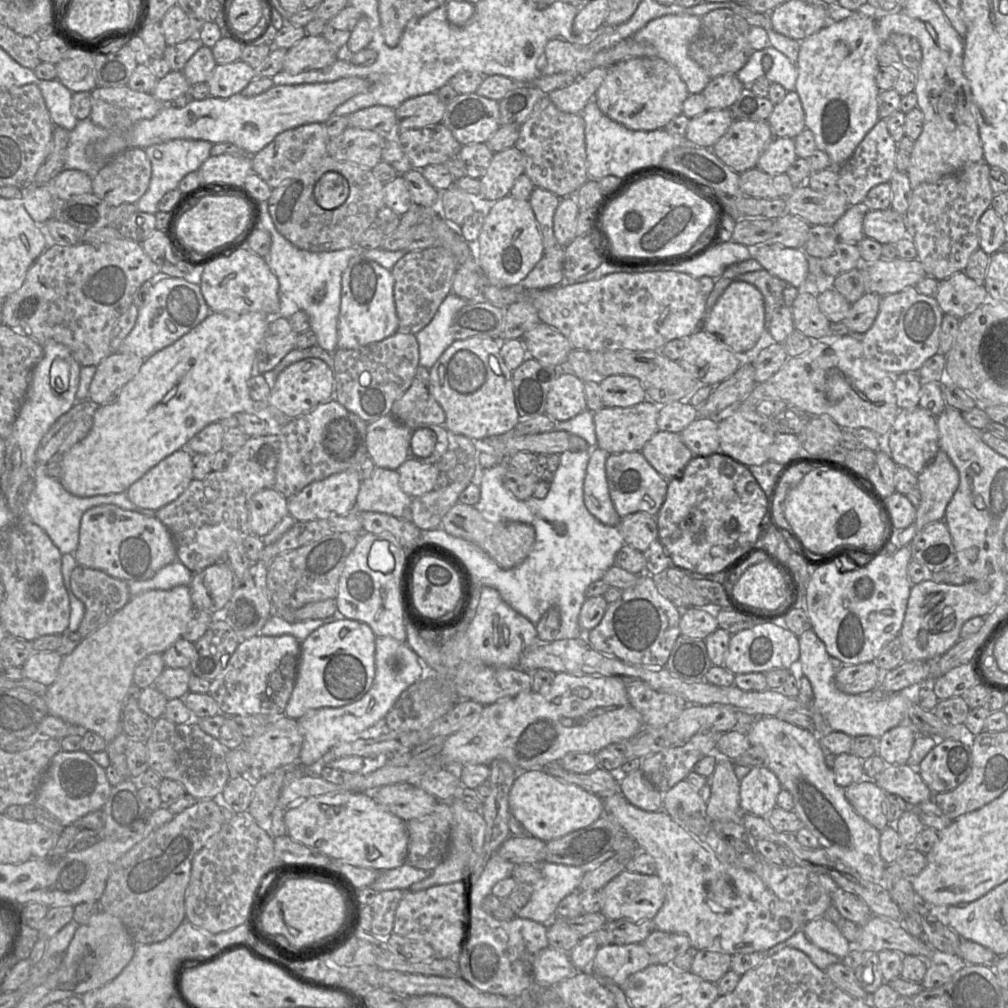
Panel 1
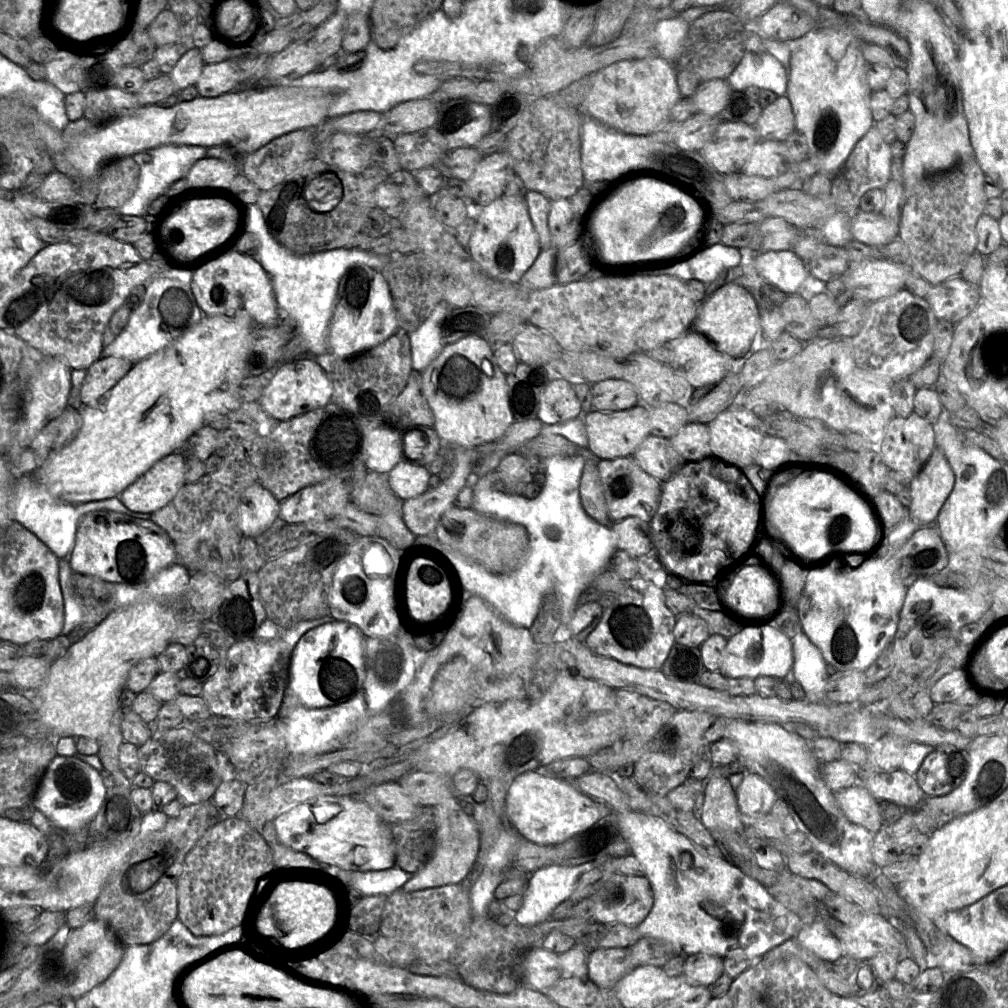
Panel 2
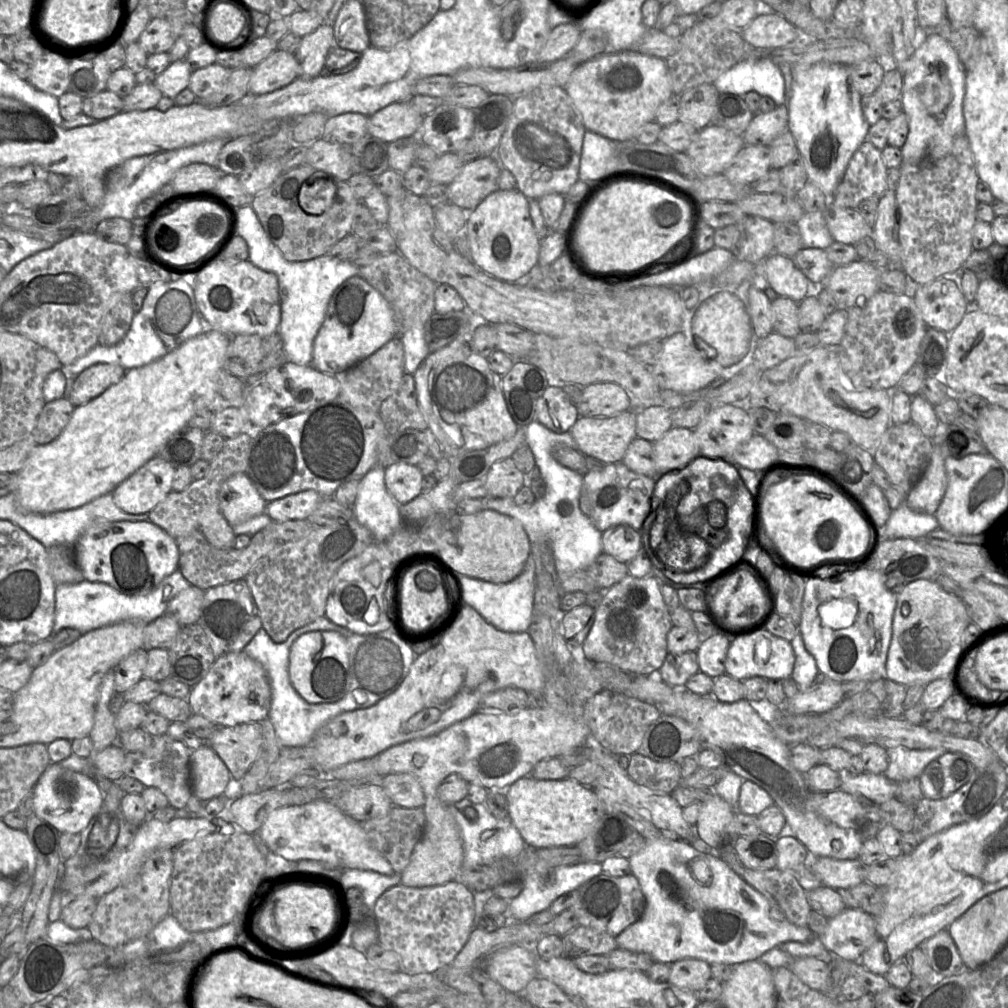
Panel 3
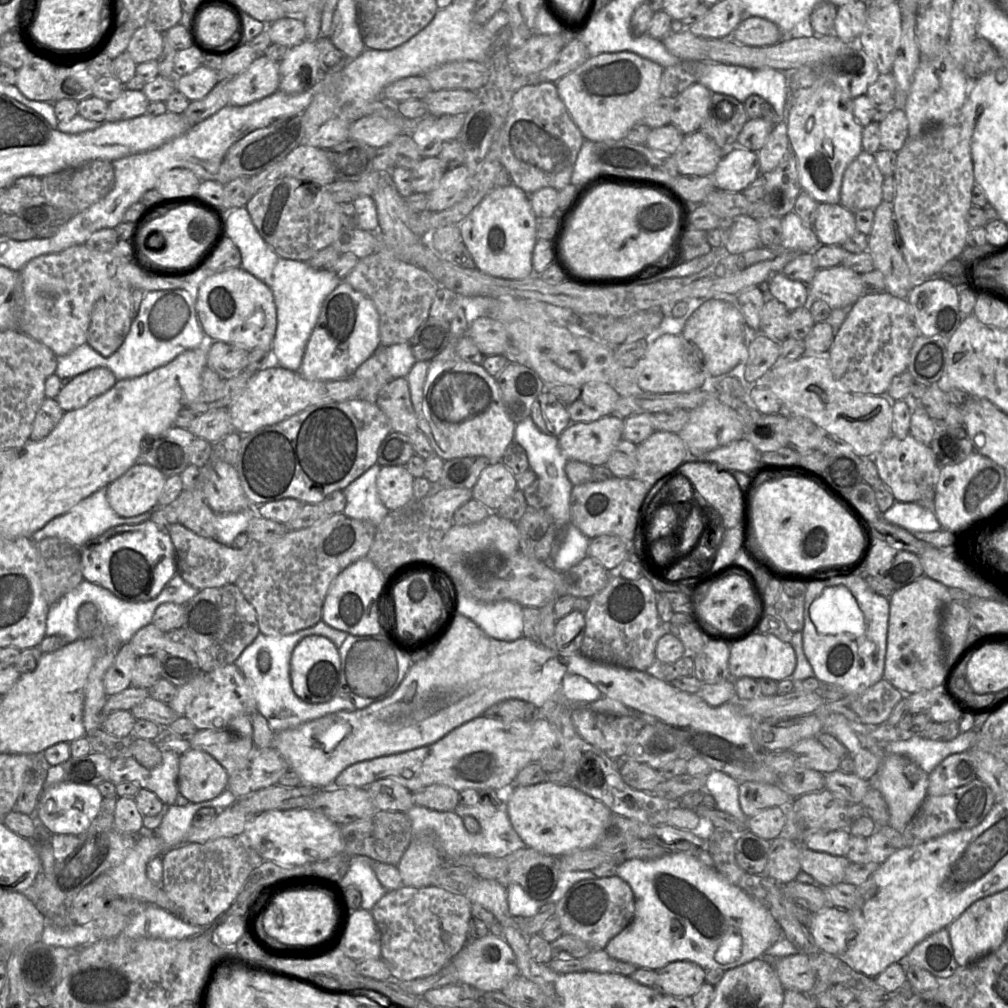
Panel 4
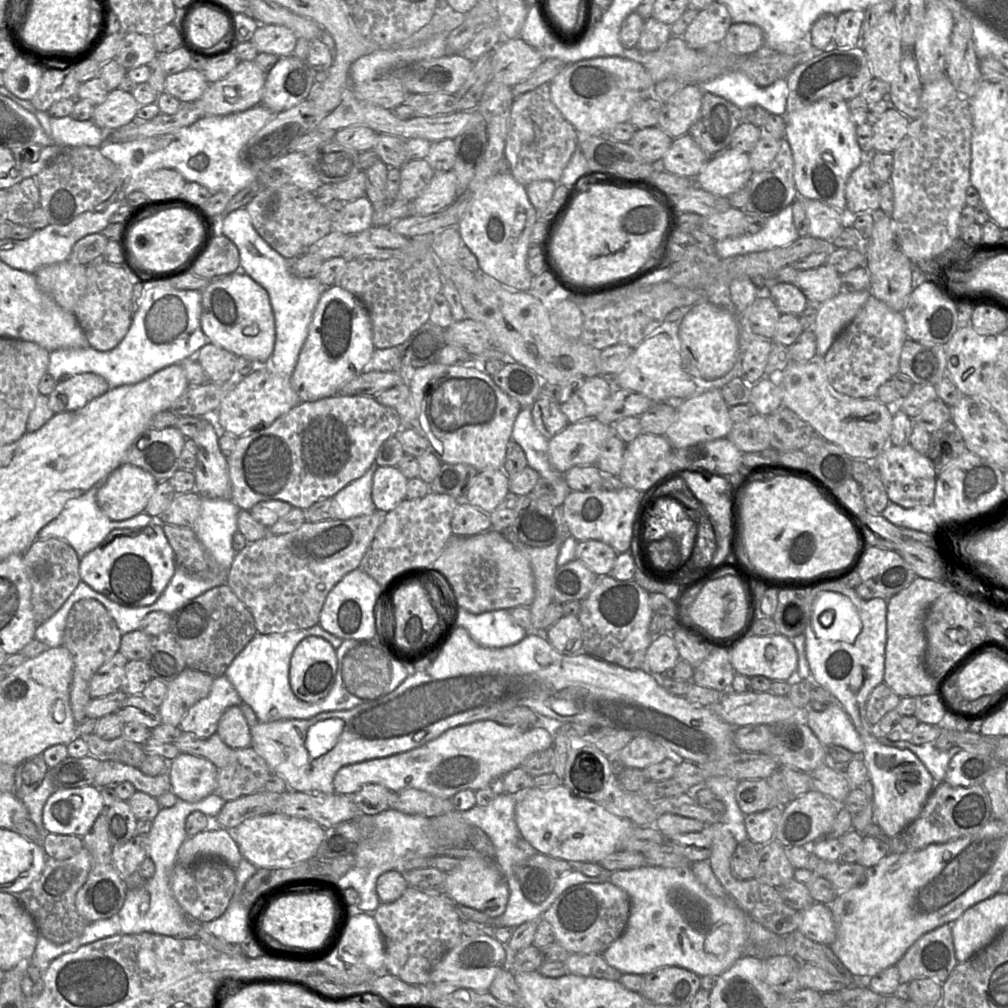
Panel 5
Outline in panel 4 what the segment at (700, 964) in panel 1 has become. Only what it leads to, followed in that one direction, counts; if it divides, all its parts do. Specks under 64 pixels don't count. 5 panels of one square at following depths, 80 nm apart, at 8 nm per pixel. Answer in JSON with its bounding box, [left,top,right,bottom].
[656,961,706,1001]

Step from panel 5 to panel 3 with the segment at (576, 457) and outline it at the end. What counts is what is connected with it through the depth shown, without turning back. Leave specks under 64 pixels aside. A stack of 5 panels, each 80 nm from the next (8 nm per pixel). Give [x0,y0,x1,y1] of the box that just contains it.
[570,410,637,464]

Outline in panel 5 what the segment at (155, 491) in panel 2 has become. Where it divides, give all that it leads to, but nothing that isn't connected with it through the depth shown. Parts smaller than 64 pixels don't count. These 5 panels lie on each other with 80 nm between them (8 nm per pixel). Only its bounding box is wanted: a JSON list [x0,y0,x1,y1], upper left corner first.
[96,464,158,521]

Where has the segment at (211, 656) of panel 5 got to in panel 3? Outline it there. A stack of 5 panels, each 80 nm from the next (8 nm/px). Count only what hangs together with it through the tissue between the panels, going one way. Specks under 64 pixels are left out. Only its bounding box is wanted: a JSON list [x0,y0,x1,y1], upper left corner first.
[197,579,262,658]

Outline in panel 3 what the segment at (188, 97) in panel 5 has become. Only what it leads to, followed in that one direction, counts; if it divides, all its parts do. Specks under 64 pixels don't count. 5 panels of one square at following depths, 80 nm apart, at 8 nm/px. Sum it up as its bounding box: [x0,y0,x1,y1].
[188,63,231,98]

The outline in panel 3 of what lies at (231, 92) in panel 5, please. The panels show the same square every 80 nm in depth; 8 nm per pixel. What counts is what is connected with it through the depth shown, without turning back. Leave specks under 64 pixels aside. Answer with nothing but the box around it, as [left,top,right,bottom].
[248,50,300,97]

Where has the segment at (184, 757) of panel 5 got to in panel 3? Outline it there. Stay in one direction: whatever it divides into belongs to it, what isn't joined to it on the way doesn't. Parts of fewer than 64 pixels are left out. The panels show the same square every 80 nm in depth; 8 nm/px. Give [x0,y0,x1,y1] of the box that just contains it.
[190,745,233,802]

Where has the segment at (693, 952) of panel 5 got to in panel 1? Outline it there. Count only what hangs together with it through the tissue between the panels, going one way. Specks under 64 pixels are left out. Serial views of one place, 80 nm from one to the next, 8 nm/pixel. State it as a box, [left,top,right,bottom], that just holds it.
[602,792,804,954]

